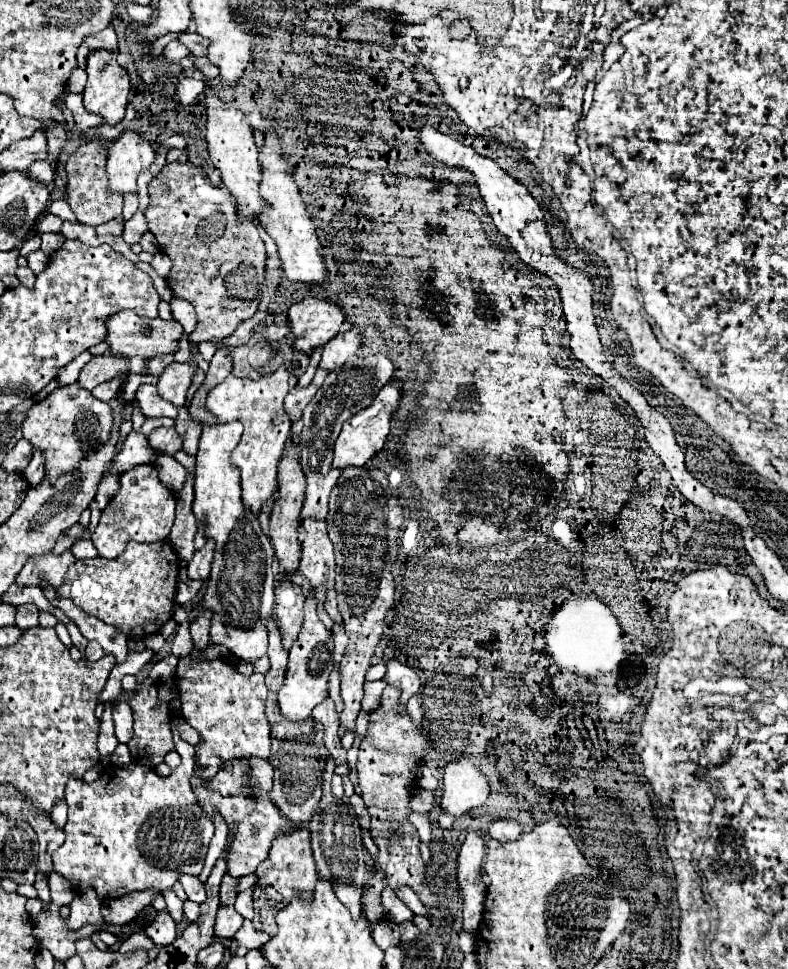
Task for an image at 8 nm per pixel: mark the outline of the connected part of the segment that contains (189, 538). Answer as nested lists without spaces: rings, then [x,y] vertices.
[[[187,476],[187,482],[183,486],[183,490],[177,494],[177,518],[173,524],[173,530],[169,534],[169,542],[175,546],[175,552],[179,554],[179,558],[183,562],[189,562],[195,546],[193,546],[193,538],[197,534],[197,520],[191,512],[191,504],[193,504],[193,476]]]

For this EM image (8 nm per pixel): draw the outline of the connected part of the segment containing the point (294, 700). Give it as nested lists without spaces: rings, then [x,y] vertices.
[[[311,594],[305,600],[305,622],[301,626],[301,632],[295,640],[295,644],[289,650],[289,666],[285,684],[279,690],[279,706],[281,714],[289,720],[307,720],[311,716],[311,710],[321,704],[329,694],[329,674],[333,668],[333,638],[331,632],[325,628],[325,624],[317,616],[317,600]]]

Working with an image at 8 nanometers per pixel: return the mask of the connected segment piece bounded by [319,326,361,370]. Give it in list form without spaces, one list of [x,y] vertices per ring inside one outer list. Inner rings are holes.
[[[353,326],[347,332],[339,332],[333,340],[329,340],[323,348],[323,358],[321,358],[321,368],[335,370],[343,366],[351,356],[355,356],[357,348],[361,346],[361,330]]]

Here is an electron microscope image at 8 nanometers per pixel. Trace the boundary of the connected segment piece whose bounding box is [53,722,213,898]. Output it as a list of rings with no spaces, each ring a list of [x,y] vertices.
[[[177,722],[173,724],[175,750],[181,756],[181,766],[167,778],[157,776],[153,768],[141,764],[129,764],[125,768],[105,768],[93,784],[85,784],[79,778],[67,782],[65,800],[69,804],[69,816],[65,824],[67,840],[53,852],[53,870],[63,874],[77,890],[95,888],[99,898],[119,898],[135,890],[169,890],[181,874],[199,876],[203,870],[203,856],[213,838],[213,822],[203,816],[197,796],[191,788],[195,748],[179,738]]]

